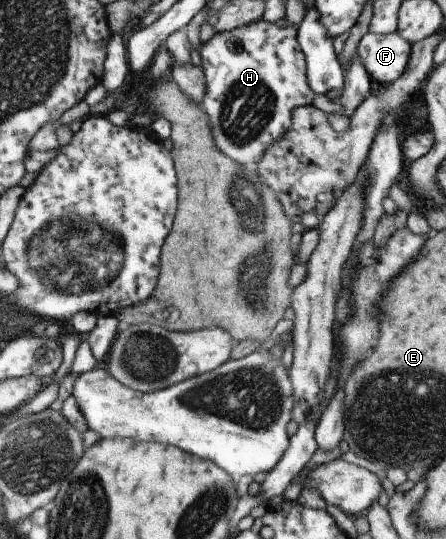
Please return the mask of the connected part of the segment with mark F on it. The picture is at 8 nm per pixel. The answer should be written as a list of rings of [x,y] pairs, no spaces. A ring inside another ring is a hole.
[[[367,32],[356,47],[356,55],[374,86],[396,82],[408,65],[410,51],[411,44],[395,32],[386,35]]]

